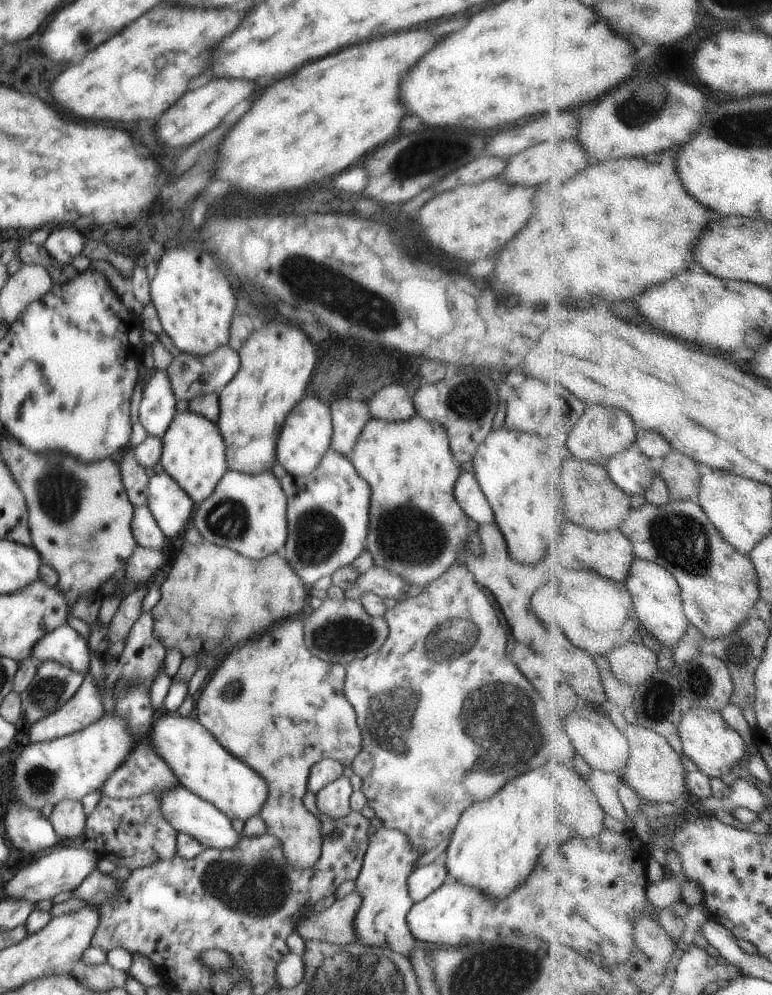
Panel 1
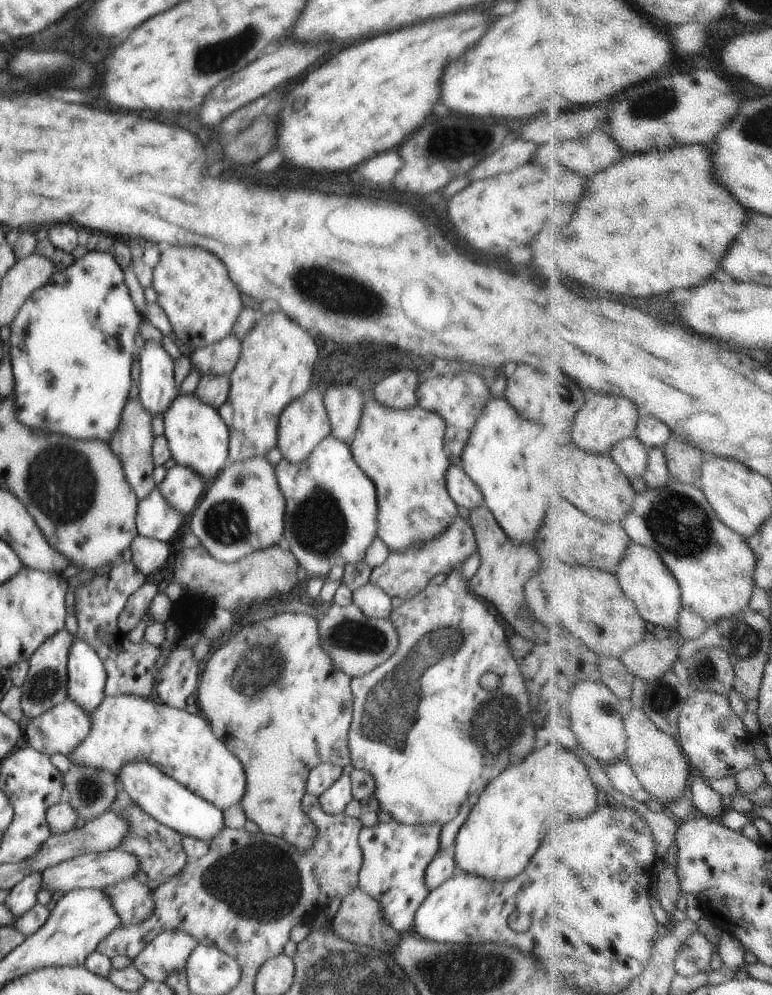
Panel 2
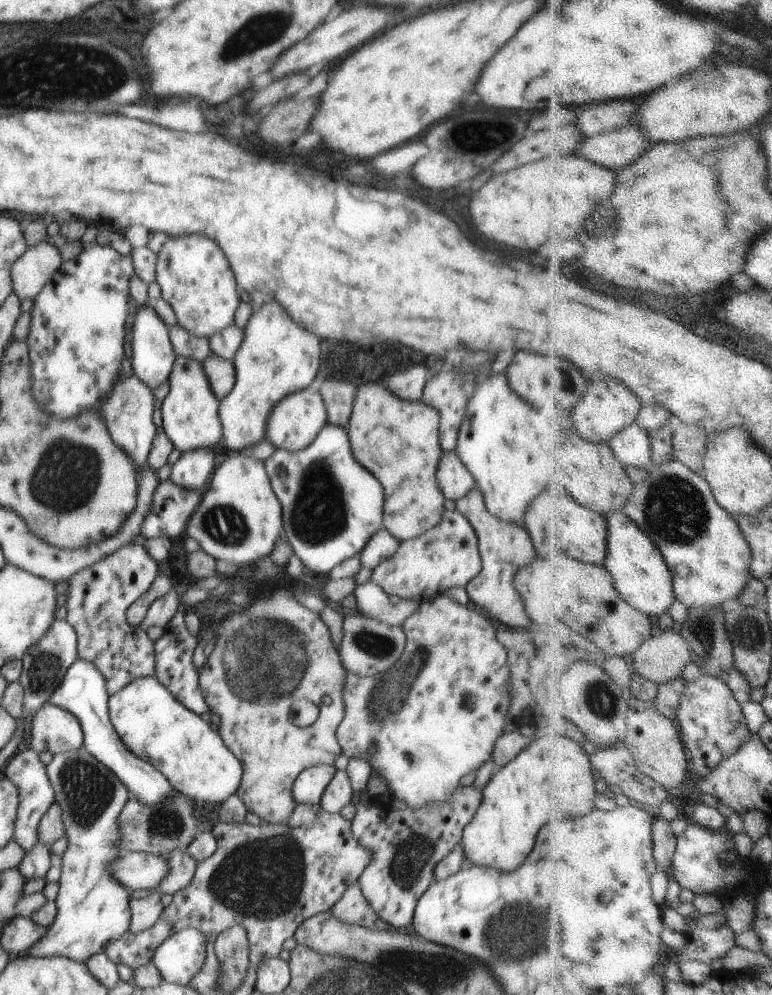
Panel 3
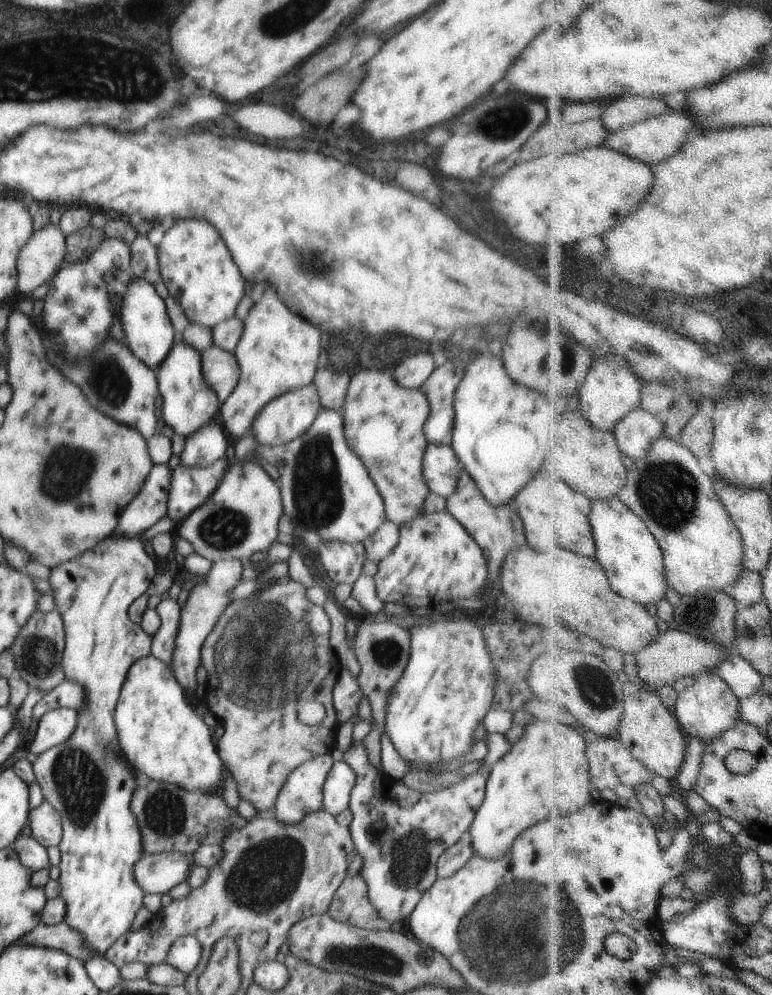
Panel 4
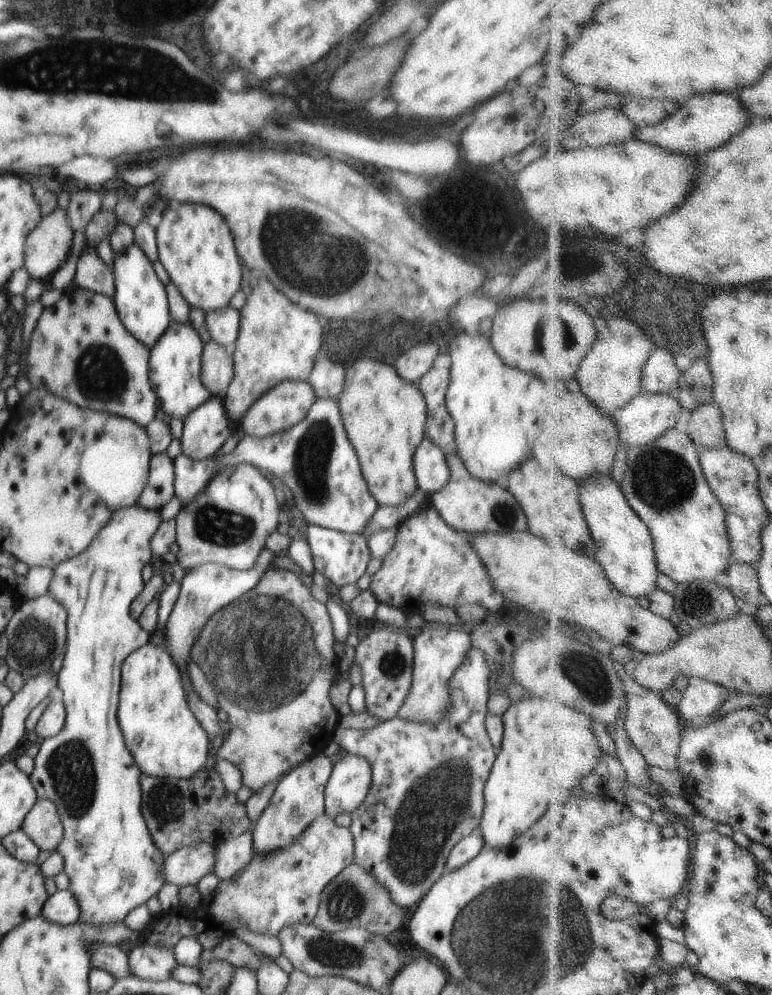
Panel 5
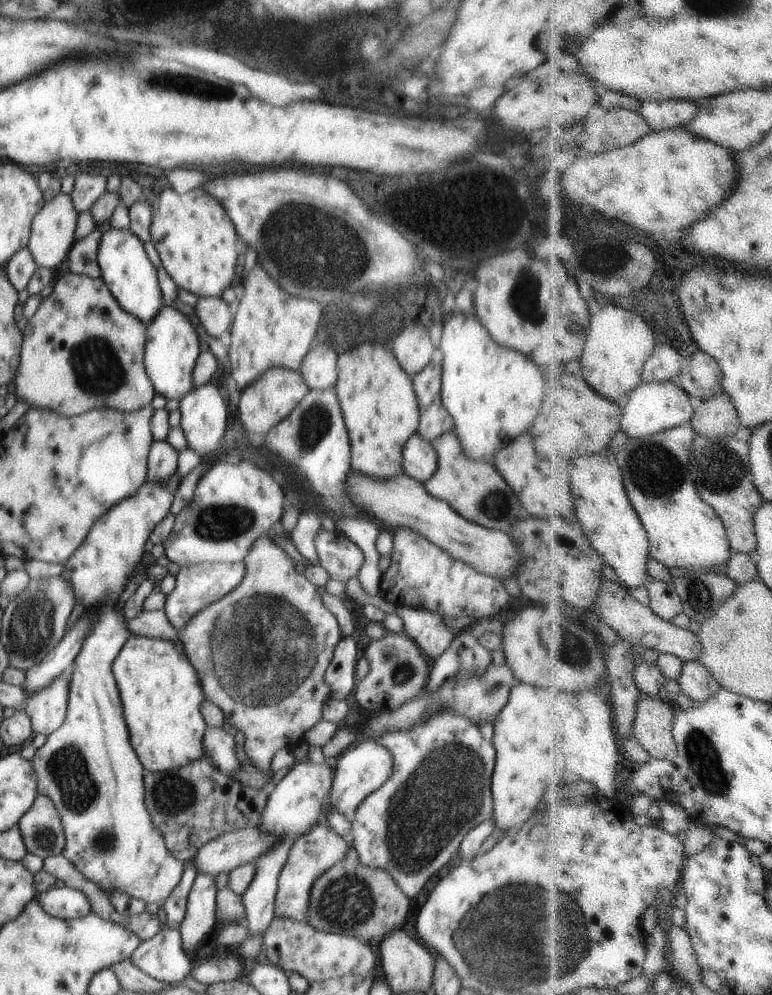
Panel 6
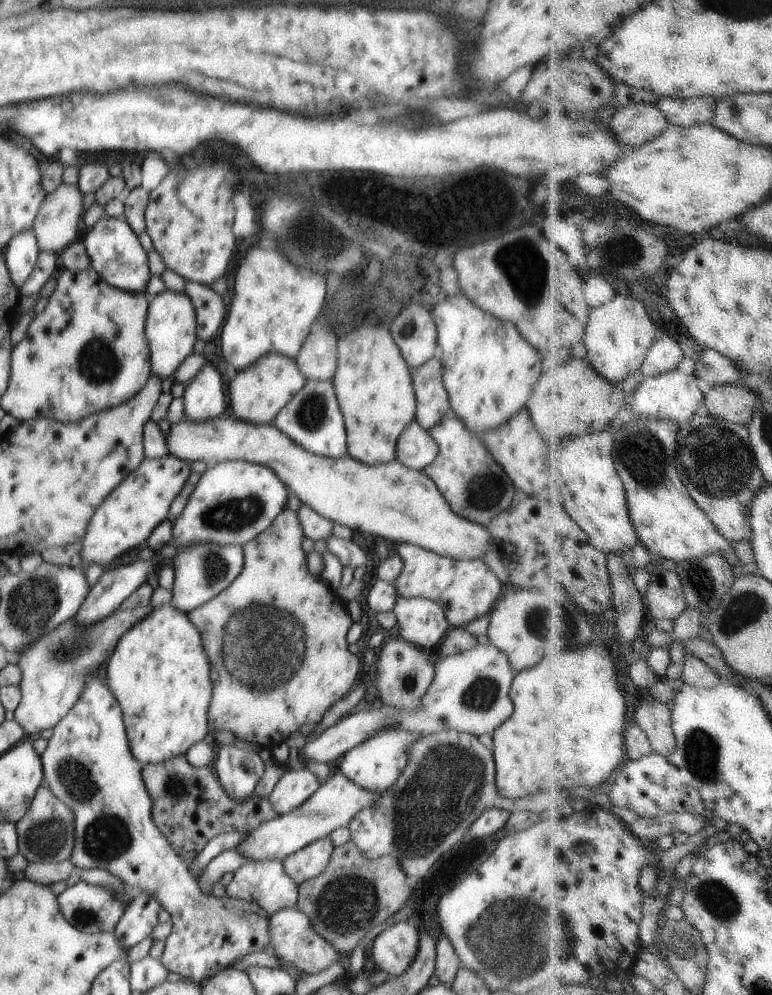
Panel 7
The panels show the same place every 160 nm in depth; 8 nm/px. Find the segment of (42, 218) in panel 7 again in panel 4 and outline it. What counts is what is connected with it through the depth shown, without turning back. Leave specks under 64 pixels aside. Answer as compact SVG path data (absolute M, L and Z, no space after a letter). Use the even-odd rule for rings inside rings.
M49 222L35 230L17 258L17 289L31 296L65 264L66 247L67 235L59 225Z

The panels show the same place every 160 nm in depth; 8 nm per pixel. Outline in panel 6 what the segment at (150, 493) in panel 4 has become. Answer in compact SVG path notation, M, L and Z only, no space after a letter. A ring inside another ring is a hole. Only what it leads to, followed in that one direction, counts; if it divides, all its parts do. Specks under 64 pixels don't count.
M153 441L147 458L147 480L150 482L166 482L177 472L176 451L167 441Z

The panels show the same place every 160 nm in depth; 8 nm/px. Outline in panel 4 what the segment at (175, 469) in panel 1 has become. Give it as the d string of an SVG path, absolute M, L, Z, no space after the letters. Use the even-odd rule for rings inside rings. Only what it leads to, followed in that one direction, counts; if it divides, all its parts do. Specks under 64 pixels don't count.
M177 336L166 358L157 366L157 387L162 396L165 424L185 438L201 426L207 425L218 412L217 394L206 384L201 367L201 352Z

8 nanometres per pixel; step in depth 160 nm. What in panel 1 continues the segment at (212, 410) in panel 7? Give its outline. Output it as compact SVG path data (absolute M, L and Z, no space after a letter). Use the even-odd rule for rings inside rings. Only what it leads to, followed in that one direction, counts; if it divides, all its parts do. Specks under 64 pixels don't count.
M168 474L149 479L147 508L166 538L180 534L190 526L196 507L192 498Z

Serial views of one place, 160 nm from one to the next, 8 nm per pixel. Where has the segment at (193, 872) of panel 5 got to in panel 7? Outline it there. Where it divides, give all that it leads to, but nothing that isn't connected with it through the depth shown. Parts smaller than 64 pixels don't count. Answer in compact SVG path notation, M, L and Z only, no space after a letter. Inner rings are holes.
M341 772L330 776L318 791L302 806L298 806L292 812L279 815L274 820L262 822L258 828L248 831L246 840L236 848L240 854L246 856L247 861L280 860L291 856L304 846L330 837L336 828L349 827L350 820L364 808L372 806L382 795L381 792L362 790L362 786L356 786L348 781Z

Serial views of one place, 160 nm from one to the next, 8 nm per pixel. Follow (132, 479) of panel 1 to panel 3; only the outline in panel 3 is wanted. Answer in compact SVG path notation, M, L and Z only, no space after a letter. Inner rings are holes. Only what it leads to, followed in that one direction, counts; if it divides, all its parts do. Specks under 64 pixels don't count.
M135 375L122 377L114 388L110 388L108 398L104 400L100 413L105 421L112 441L118 448L122 448L138 468L138 475L148 465L148 456L156 435L153 422L155 395L144 382L140 382Z

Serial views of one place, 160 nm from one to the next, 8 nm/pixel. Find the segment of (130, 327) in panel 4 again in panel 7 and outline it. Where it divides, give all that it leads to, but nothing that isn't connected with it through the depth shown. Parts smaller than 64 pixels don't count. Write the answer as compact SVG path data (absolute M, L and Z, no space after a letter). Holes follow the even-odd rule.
M104 215L82 237L91 268L106 284L124 290L128 294L144 294L151 276L148 254L142 248L136 235L126 220Z

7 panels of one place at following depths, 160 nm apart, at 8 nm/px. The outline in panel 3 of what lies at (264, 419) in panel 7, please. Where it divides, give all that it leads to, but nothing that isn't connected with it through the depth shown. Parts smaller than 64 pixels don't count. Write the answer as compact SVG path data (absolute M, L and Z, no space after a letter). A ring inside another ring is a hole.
M307 387L305 390L286 396L274 406L270 416L268 416L265 439L276 449L296 453L310 446L326 424L327 411L318 387Z

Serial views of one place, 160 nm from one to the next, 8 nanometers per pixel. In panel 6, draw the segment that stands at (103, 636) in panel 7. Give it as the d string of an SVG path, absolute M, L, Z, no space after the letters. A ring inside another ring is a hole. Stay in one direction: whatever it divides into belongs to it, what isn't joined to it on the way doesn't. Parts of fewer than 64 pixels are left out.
M163 610L143 611L127 622L128 631L132 635L148 636L158 639L172 639L178 642L177 631L170 625ZM69 674L57 677L49 686L34 692L22 708L27 712L34 734L50 735L65 720L69 698Z

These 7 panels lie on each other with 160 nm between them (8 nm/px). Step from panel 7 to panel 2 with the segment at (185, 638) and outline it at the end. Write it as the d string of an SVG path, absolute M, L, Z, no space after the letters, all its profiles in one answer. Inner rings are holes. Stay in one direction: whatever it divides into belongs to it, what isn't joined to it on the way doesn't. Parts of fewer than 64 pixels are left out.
M116 694L116 696L105 696L103 698L100 706L92 712L91 720L88 736L79 742L72 754L66 756L72 764L108 770L112 776L117 777L118 772L123 770L124 764L146 761L148 764L159 768L182 786L186 786L194 794L198 794L200 798L214 804L221 811L228 810L230 806L241 804L247 785L244 767L224 742L216 738L210 723L202 714L190 714L185 710L170 708L170 706L162 704L162 701L155 696L138 698L134 694Z

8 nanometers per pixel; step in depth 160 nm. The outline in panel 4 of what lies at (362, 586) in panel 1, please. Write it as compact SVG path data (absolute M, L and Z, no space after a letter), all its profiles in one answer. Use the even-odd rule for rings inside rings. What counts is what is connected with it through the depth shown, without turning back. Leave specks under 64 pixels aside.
M446 510L435 511L432 513L422 512L422 514L414 517L409 523L399 527L399 541L392 549L392 552L386 558L383 558L377 566L376 574L373 576L375 580L376 594L382 602L398 602L409 608L417 608L423 612L430 611L440 602L452 601L457 598L479 598L487 590L487 581L489 580L489 568L487 567L487 558L483 555L483 551L474 539L466 532L466 529Z

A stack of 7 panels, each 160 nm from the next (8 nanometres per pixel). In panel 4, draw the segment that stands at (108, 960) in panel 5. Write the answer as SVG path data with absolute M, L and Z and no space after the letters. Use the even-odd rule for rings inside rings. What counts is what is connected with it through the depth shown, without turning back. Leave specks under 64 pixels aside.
M65 920L55 925L45 925L41 922L34 930L21 937L16 943L58 949L80 959L84 963L93 956L98 955L92 949L89 949L82 933L72 928Z

